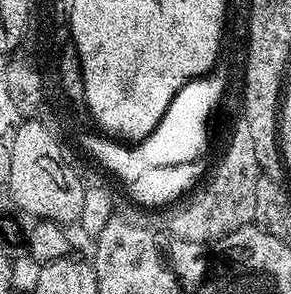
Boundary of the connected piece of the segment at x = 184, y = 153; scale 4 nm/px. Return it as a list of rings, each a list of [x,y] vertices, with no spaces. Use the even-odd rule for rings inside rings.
[[[223,57],[213,66],[209,75],[188,81],[176,93],[155,131],[133,146],[105,135],[105,161],[96,161],[96,166],[104,172],[113,173],[125,192],[129,187],[129,177],[125,177],[125,173],[133,173],[133,177],[137,177],[137,173],[145,173],[147,167],[167,167],[198,160],[207,147],[207,123],[225,91],[225,78],[230,69],[230,61]]]

